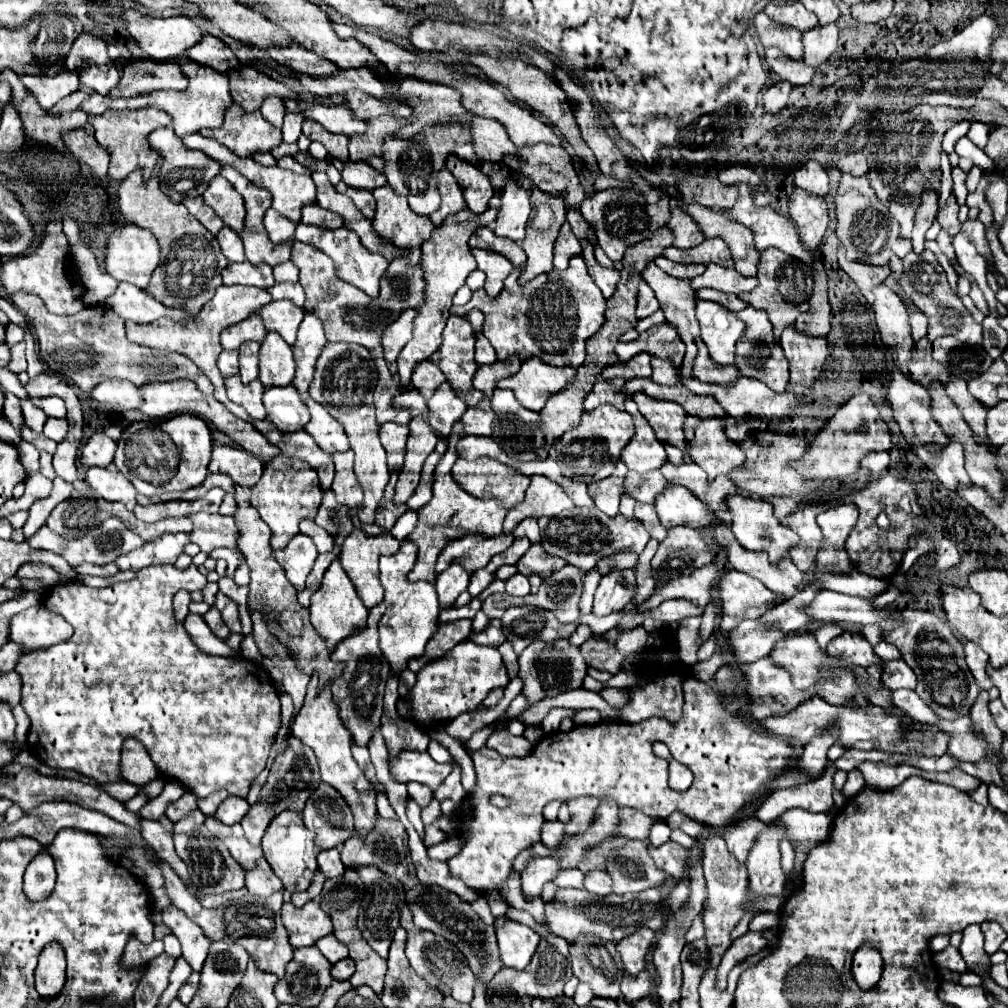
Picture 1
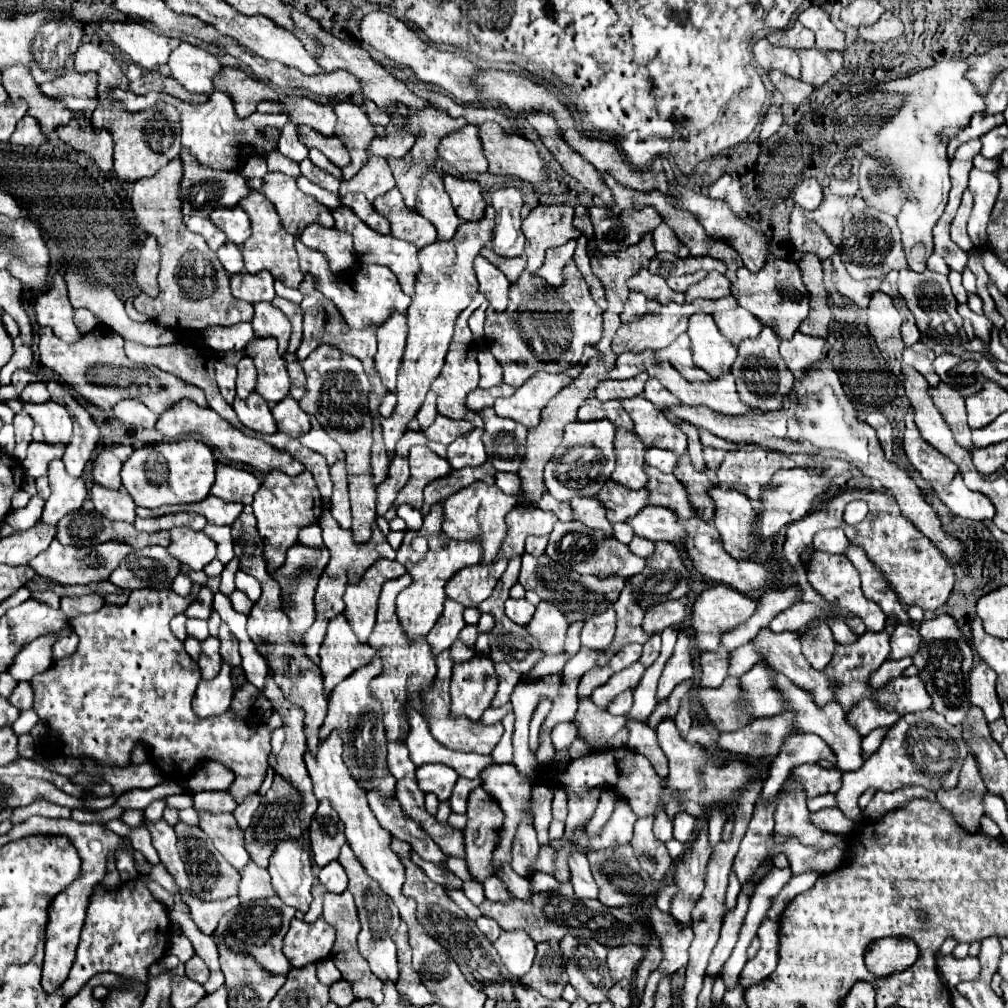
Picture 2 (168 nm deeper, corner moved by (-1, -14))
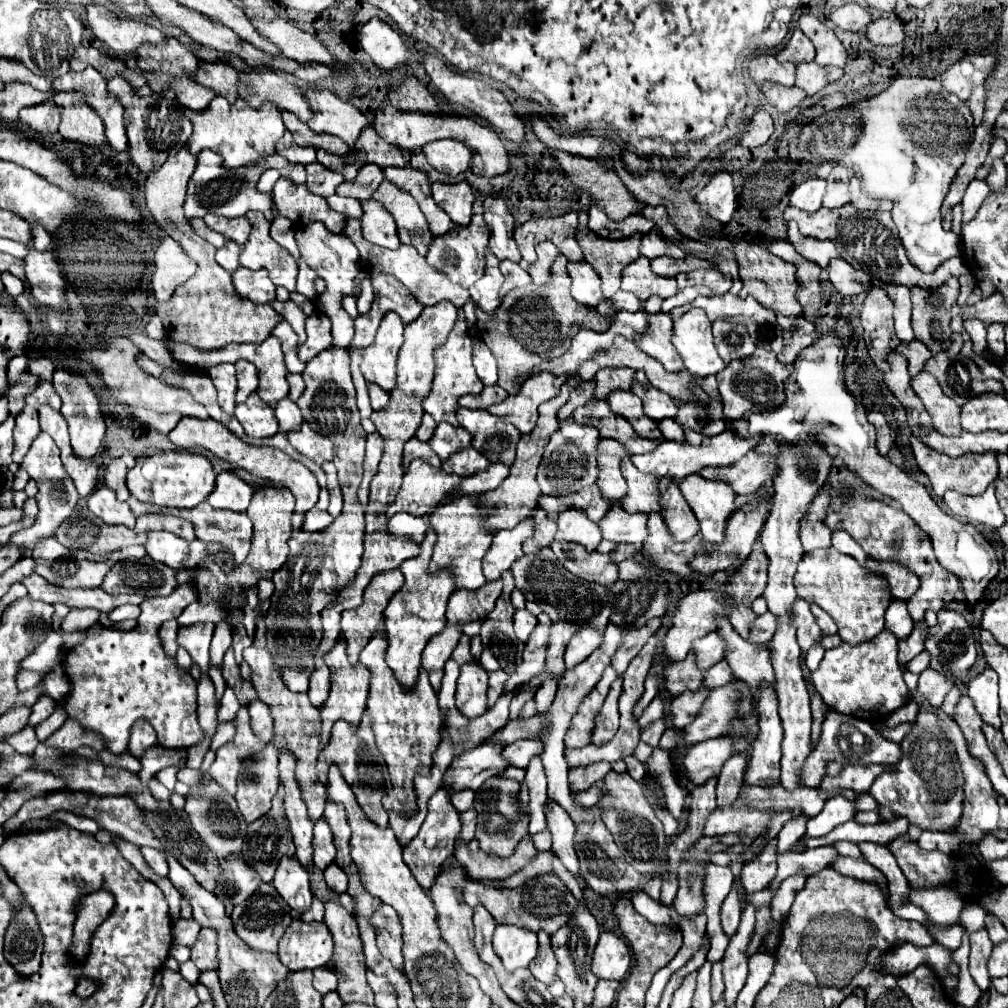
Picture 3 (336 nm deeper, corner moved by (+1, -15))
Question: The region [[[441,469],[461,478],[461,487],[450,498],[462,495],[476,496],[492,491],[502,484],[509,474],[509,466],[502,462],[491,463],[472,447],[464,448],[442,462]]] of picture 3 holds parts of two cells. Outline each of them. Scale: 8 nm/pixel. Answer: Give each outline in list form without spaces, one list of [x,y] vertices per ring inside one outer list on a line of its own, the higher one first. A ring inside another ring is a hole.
[[[467,447],[463,451],[452,454],[450,459],[442,462],[441,469],[448,474],[455,474],[463,478],[463,476],[472,476],[476,472],[485,471],[489,465],[491,465],[489,459],[486,459],[476,449]]]
[[[502,462],[491,463],[488,469],[476,472],[472,476],[463,476],[461,478],[461,487],[457,492],[453,492],[450,498],[460,497],[462,495],[476,496],[487,491],[492,491],[502,484],[509,474],[509,466]]]

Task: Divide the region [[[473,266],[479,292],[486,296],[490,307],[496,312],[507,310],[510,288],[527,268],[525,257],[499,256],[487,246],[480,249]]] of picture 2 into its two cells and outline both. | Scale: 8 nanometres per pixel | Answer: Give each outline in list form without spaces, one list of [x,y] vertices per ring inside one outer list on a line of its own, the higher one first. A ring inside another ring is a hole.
[[[490,246],[481,248],[479,255],[483,256],[485,260],[488,260],[488,262],[491,262],[493,266],[496,266],[496,268],[499,268],[512,285],[516,284],[517,280],[520,278],[520,275],[522,275],[527,268],[524,256],[499,256],[499,254],[496,254]]]
[[[478,255],[473,266],[479,284],[479,292],[486,296],[490,307],[496,312],[507,310],[512,283],[499,268],[485,260],[483,256]]]

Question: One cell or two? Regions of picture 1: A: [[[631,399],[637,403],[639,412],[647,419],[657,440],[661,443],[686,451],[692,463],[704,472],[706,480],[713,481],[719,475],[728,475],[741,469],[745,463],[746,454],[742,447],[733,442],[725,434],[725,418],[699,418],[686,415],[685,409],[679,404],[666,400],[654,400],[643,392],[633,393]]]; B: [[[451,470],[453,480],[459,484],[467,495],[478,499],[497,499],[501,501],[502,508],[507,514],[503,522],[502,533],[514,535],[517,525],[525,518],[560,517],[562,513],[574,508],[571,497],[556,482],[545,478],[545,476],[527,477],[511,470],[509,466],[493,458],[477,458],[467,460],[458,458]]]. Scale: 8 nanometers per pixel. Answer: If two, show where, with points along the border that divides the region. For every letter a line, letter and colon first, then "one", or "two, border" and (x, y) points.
A: two, border (686, 415), (682, 423), (684, 439), (687, 445), (686, 451)
B: two, border (530, 477), (524, 497), (507, 511)

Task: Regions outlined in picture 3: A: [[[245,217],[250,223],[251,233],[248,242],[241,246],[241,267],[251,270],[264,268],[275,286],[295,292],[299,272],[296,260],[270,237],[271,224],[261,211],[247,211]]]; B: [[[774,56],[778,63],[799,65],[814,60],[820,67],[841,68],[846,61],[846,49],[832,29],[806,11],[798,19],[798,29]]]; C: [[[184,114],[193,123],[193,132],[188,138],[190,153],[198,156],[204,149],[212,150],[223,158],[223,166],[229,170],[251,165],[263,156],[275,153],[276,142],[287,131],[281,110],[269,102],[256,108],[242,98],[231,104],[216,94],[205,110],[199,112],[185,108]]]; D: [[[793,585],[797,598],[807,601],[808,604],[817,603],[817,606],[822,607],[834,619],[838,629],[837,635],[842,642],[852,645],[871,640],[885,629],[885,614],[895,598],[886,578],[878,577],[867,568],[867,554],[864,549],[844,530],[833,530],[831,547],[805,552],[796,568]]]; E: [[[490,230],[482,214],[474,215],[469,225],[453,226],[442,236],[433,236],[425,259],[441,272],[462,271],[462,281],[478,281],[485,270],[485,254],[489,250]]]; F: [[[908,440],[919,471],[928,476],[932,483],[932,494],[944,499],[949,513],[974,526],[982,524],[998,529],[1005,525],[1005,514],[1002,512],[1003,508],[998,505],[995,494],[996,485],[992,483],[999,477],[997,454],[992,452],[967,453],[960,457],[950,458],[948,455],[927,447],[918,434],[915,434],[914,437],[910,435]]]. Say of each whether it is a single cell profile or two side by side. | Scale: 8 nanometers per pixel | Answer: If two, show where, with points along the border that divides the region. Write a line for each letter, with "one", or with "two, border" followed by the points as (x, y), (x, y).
A: one
B: two, border (799, 27), (814, 48), (814, 59)
C: one
D: two, border (831, 546), (849, 554), (866, 568)
E: one
F: two, border (991, 482), (980, 494), (965, 495), (956, 490), (949, 489), (943, 497)

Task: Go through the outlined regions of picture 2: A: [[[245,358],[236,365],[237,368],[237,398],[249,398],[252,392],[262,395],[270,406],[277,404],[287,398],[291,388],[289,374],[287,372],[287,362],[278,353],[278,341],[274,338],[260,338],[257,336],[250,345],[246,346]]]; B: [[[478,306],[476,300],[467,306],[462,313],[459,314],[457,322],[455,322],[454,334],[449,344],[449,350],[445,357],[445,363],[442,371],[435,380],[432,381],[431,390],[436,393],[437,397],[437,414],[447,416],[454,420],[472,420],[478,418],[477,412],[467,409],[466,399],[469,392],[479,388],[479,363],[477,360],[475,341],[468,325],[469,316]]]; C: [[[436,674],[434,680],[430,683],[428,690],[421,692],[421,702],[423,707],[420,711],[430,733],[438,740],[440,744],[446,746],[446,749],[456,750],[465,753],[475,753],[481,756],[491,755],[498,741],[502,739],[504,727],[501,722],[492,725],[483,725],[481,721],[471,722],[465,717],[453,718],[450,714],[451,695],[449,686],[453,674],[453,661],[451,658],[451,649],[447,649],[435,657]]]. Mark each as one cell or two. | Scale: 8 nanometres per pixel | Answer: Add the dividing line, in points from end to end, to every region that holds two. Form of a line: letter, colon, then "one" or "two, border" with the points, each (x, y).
A: two, border (247, 356), (253, 361), (256, 370), (255, 390)
B: one
C: one

